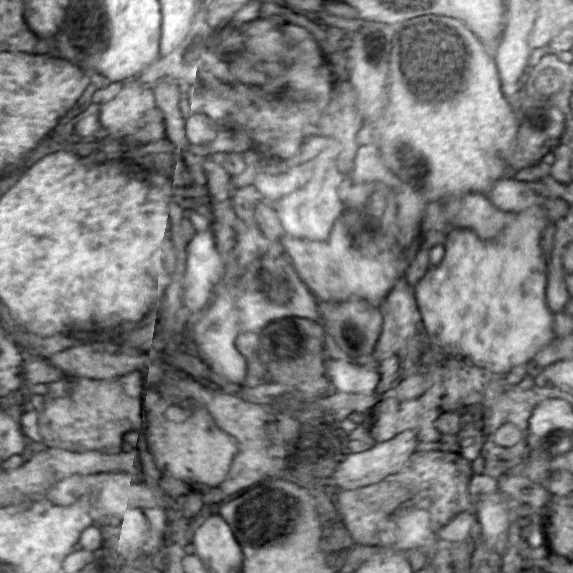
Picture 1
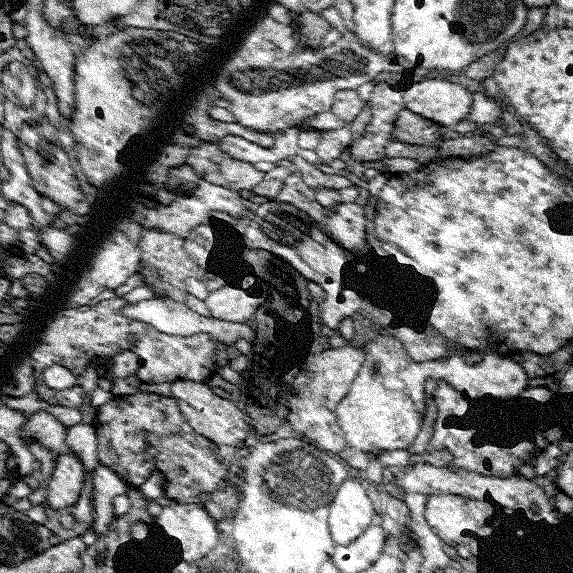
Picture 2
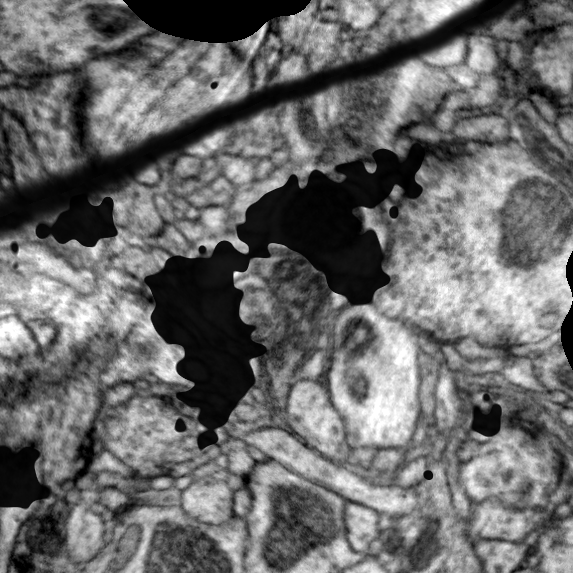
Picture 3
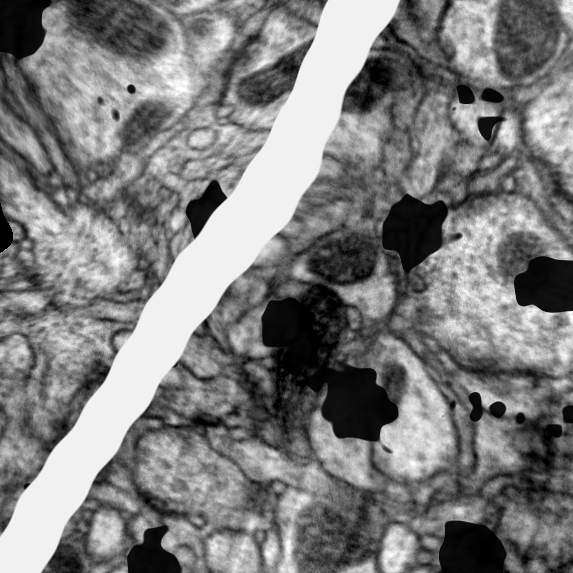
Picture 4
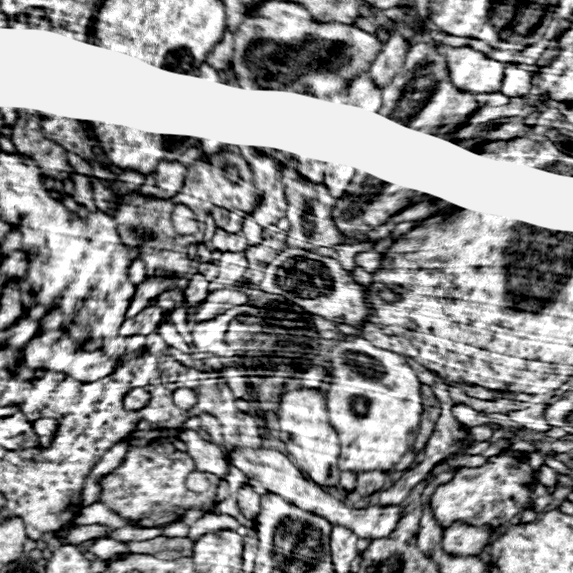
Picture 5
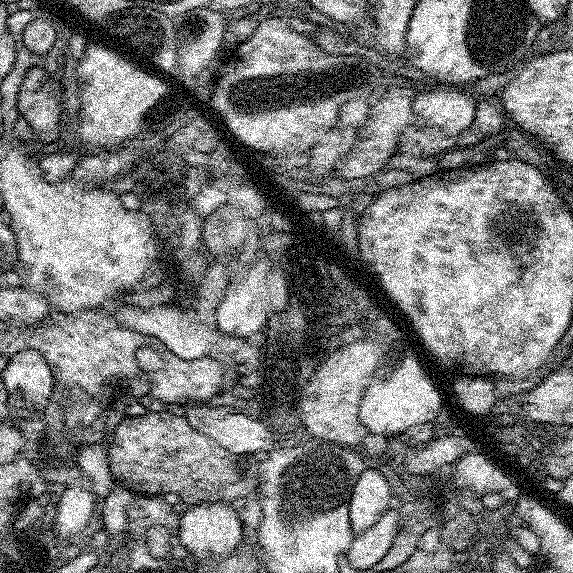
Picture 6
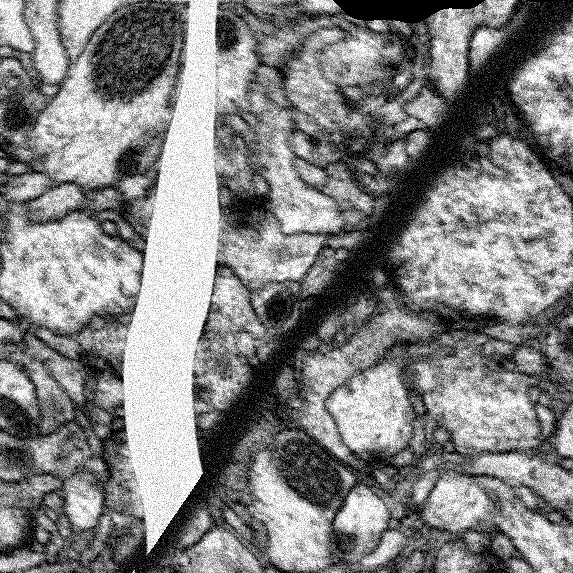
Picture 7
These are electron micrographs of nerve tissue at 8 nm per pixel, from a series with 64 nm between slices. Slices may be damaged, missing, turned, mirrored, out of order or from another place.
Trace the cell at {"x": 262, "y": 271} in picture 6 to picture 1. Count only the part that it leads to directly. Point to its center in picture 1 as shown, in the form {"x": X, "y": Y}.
{"x": 350, "y": 378}

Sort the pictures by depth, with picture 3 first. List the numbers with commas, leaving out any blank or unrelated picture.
3, 5, 4, 6, 2, 1, 7

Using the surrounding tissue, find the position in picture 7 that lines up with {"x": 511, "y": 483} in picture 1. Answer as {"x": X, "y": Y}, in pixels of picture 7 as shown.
{"x": 61, "y": 469}

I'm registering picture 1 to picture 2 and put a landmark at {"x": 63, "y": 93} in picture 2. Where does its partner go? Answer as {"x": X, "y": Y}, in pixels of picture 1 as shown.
{"x": 511, "y": 87}

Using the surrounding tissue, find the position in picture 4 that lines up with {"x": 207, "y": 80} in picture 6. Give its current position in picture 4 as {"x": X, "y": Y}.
{"x": 218, "y": 79}

